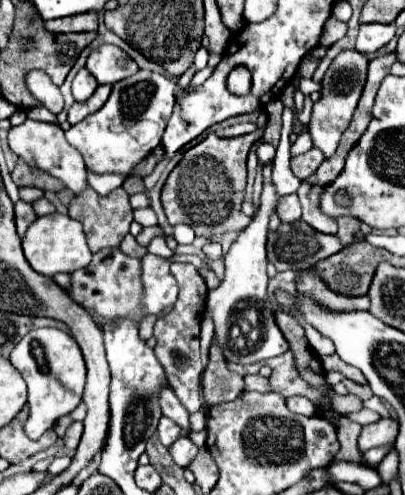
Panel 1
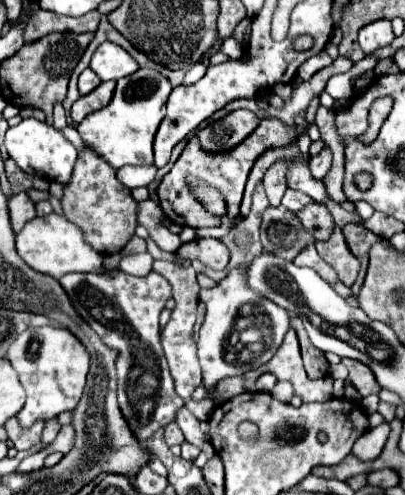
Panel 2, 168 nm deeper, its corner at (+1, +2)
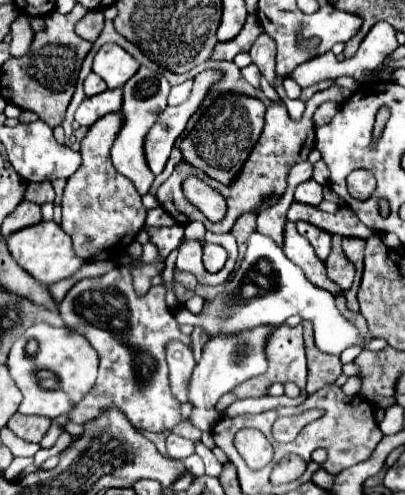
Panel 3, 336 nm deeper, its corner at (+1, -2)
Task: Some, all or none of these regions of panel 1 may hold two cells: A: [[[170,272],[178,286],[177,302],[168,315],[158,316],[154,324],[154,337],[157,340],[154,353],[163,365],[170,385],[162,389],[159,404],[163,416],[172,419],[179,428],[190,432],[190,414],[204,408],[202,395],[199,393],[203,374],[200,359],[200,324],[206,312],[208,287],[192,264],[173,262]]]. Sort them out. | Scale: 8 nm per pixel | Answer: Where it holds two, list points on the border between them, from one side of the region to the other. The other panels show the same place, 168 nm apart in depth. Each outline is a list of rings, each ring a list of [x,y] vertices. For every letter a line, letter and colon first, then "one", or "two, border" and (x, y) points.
A: two, border (170, 387), (180, 401), (189, 414)

